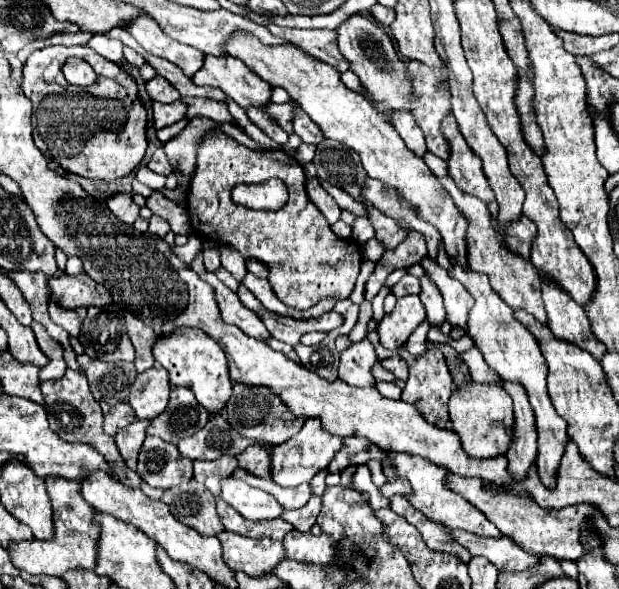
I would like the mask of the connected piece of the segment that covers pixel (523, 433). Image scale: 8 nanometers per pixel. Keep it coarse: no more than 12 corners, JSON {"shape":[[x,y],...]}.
{"shape":[[504,381],[514,401],[512,479],[526,479],[538,457],[534,411],[518,383]]}

